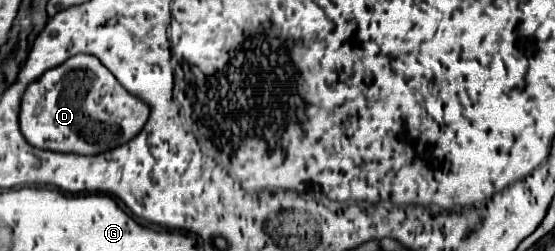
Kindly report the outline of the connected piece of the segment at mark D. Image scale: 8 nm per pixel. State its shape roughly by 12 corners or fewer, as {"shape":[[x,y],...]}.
{"shape":[[96,56],[26,86],[20,132],[96,156],[130,142],[148,106]]}

